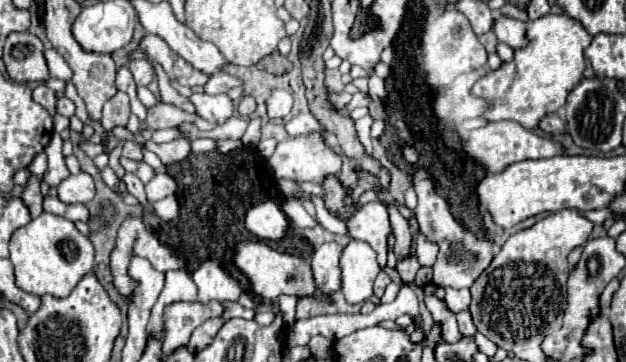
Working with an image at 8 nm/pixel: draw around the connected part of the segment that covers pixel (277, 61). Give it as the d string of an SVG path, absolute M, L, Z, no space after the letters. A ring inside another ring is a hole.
M275 51L275 53L271 53L269 57L265 57L265 59L259 63L259 67L265 69L265 71L269 71L269 73L281 75L281 73L285 73L285 71L291 69L291 63L289 63L287 57L283 57L279 51Z

